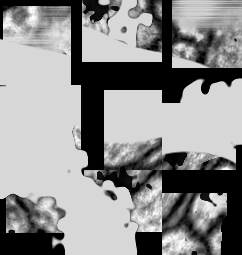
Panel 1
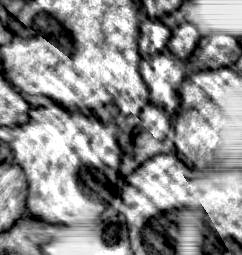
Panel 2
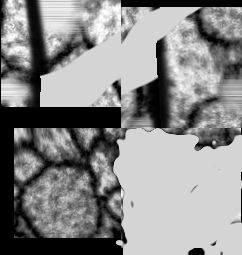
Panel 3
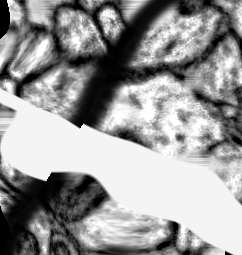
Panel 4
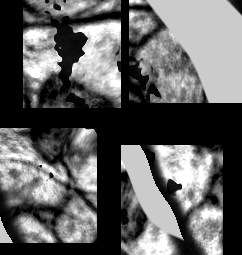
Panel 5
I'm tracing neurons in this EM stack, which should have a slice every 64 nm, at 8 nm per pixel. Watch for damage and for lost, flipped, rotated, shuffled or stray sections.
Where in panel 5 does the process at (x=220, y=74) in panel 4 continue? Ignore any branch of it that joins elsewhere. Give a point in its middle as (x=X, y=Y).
(x=80, y=223)

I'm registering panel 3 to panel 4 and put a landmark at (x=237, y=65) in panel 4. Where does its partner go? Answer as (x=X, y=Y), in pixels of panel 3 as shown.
(x=113, y=100)

